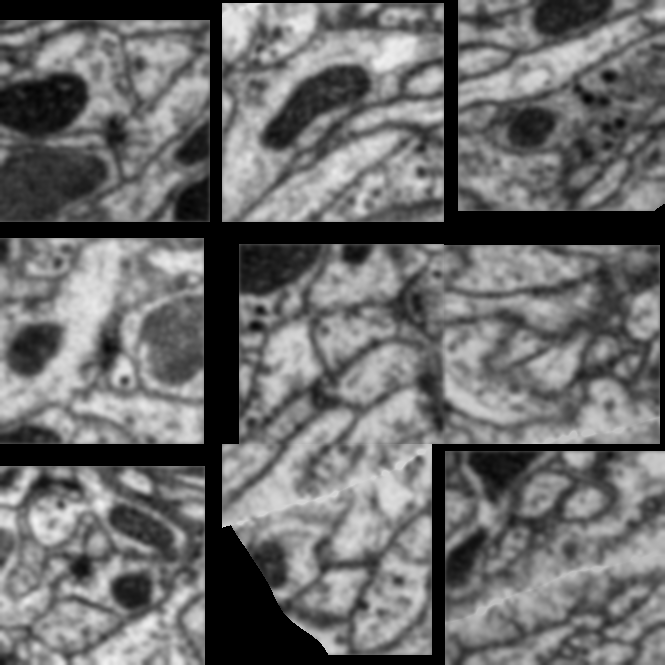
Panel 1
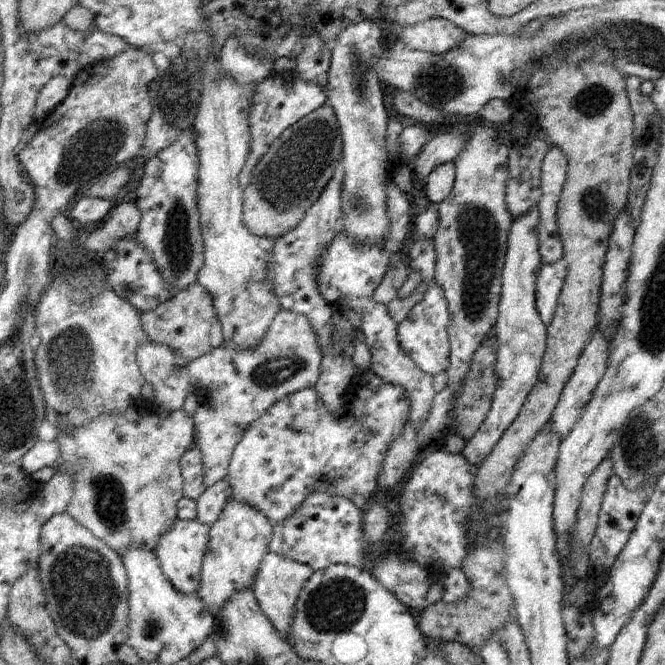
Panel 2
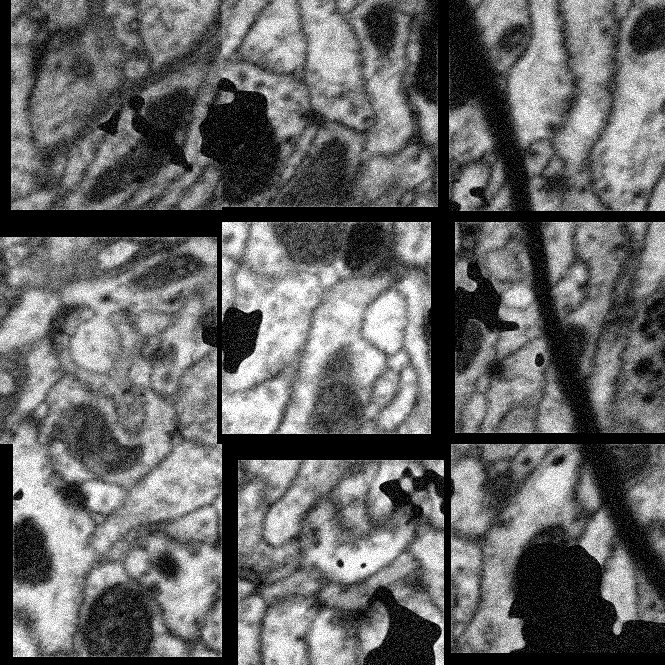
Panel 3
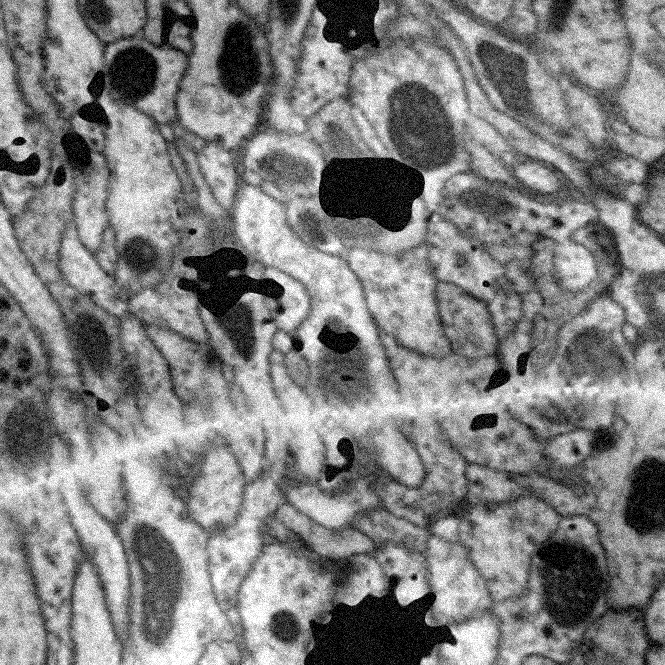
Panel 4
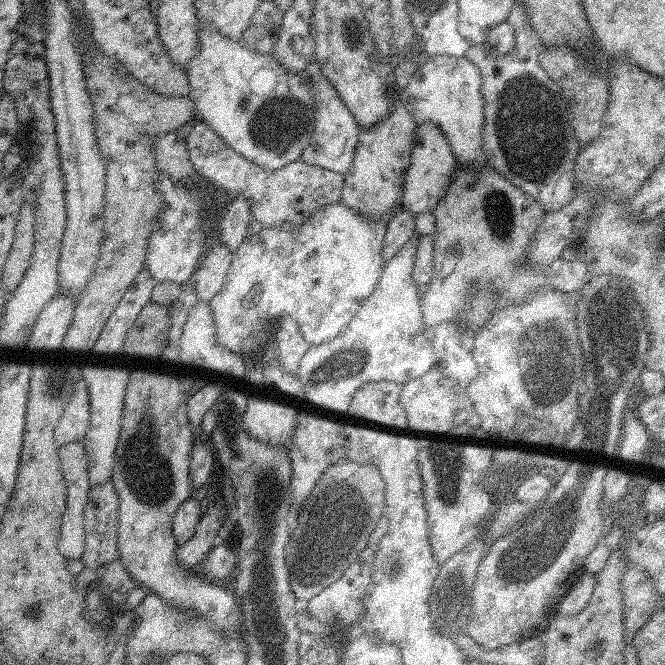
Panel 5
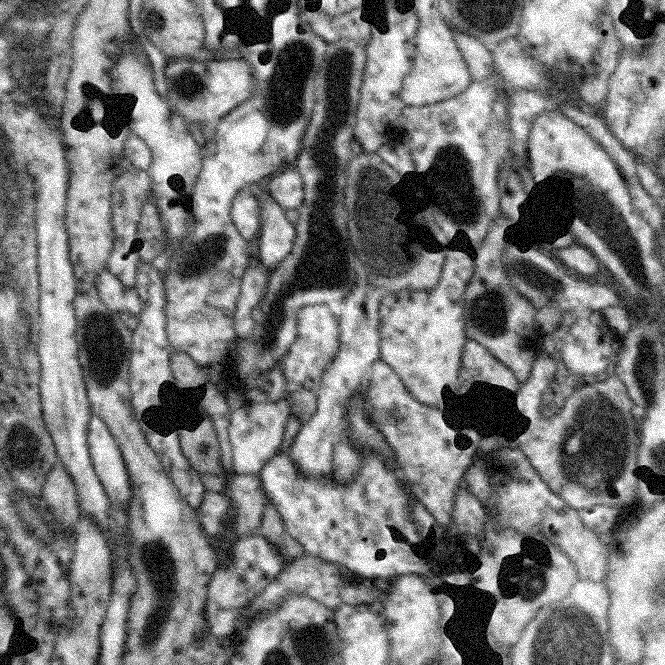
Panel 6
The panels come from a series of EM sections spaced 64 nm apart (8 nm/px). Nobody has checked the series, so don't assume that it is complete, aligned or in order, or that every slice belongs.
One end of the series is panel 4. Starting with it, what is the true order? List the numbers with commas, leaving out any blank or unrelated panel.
4, 3, 1, 6, 5, 2

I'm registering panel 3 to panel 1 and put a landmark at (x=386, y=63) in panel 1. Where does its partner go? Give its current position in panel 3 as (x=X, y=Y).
(x=553, y=500)

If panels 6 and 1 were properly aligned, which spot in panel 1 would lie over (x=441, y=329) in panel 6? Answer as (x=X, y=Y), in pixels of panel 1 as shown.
(x=144, y=632)

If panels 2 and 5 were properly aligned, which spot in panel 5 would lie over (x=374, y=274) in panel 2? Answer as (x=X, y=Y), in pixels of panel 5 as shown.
(x=252, y=420)

